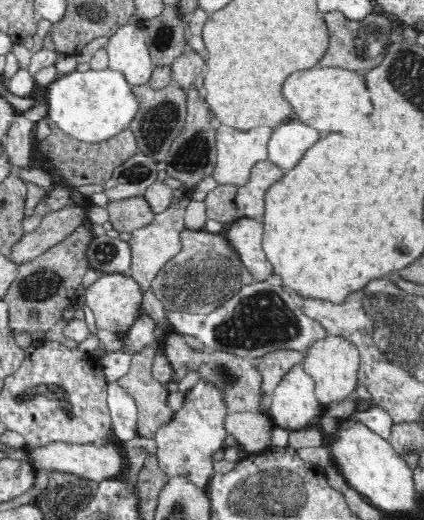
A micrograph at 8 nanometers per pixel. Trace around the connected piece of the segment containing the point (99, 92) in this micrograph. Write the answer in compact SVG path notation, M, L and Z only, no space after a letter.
M74 70L66 76L56 78L48 90L46 90L46 104L48 104L48 121L62 133L74 138L75 140L104 140L104 138L114 138L114 134L122 134L124 130L130 129L129 124L138 114L138 99L132 93L132 86L128 85L126 77L120 72L111 70Z

